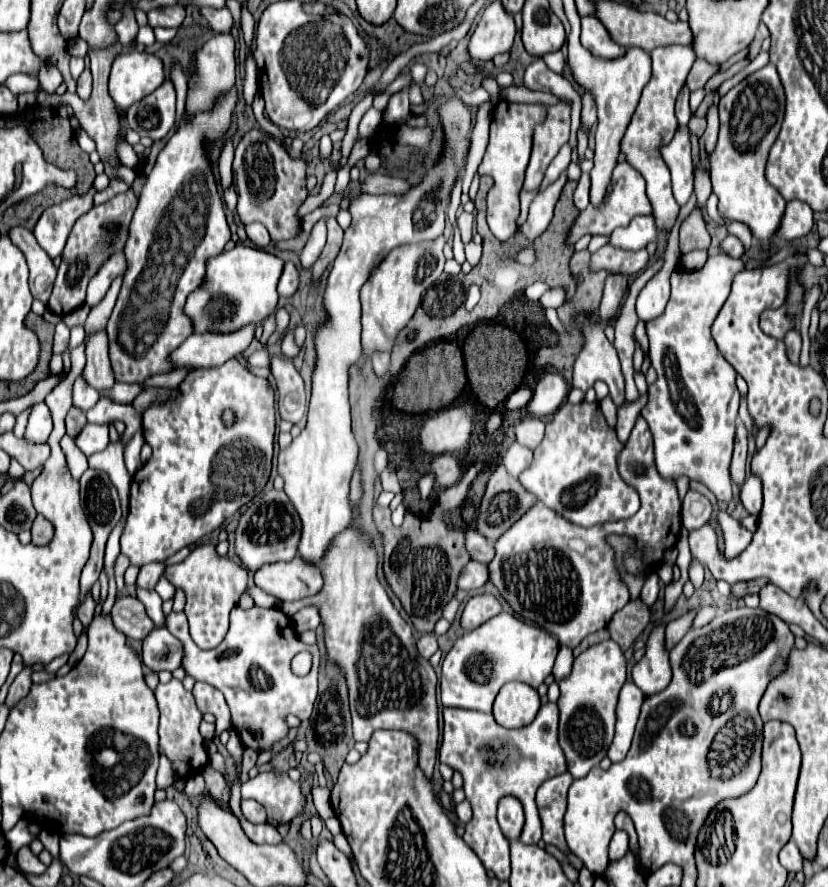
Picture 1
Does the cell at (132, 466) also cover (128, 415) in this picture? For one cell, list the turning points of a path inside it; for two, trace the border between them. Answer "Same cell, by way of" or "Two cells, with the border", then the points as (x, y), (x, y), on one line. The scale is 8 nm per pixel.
Two cells, with the border (124, 448), (131, 440), (131, 437), (136, 432), (141, 431)

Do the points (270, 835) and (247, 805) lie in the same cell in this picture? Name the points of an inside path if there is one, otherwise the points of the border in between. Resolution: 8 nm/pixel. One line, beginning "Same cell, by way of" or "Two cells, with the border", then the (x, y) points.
Two cells, with the border (245, 819), (247, 821), (250, 821), (251, 823), (256, 824), (263, 824), (266, 822)

